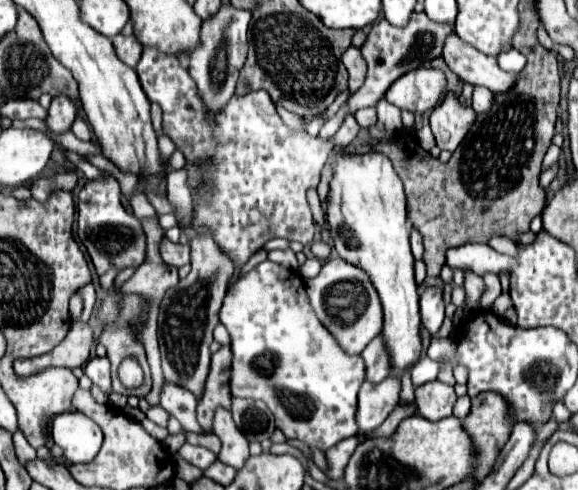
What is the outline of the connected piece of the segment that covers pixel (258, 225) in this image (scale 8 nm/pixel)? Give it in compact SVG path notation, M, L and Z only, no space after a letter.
M143 49L137 75L147 97L163 109L163 131L185 155L187 163L183 171L187 173L187 185L191 193L197 193L197 185L205 173L213 177L213 201L197 201L197 225L205 225L205 229L213 233L219 249L229 253L235 269L243 267L249 257L273 237L285 237L289 241L299 241L301 245L313 241L315 221L305 193L309 187L317 187L321 169L331 153L331 141L323 141L307 133L291 133L281 121L267 91L253 91L243 97L233 95L229 105L225 105L225 109L213 117L215 125L209 125L209 119L205 117L205 105L201 105L197 85L189 77L187 69L181 69L179 61L173 57L161 57L161 53L155 49Z

